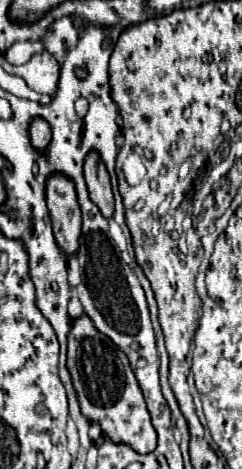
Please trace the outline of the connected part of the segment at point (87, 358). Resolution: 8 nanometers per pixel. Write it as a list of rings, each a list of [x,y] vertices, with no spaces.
[[[82,315],[72,323],[68,333],[68,371],[78,395],[82,413],[98,423],[112,441],[126,441],[138,453],[150,453],[156,449],[156,429],[150,421],[142,391],[130,369],[128,357],[90,321]]]

